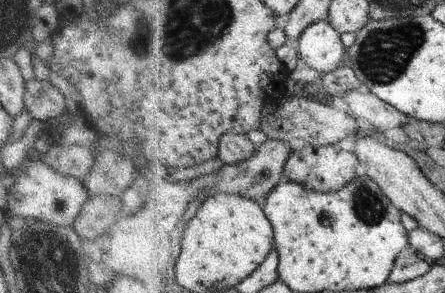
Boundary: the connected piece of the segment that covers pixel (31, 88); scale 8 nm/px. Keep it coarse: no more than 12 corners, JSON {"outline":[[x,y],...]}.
{"outline":[[48,80],[25,83],[23,105],[45,123],[65,112],[65,99]]}

